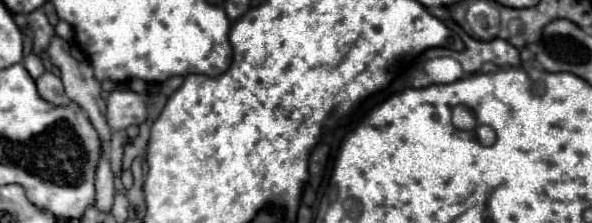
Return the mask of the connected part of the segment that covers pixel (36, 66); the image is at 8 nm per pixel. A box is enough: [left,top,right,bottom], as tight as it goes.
[23,53,45,79]

